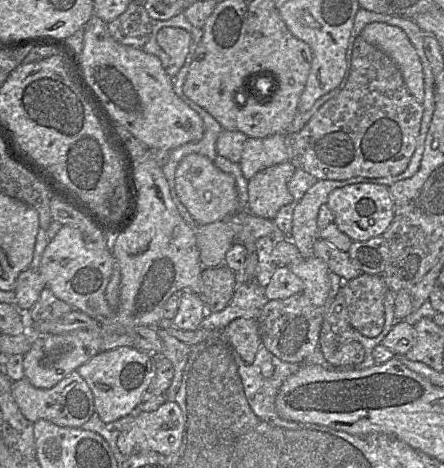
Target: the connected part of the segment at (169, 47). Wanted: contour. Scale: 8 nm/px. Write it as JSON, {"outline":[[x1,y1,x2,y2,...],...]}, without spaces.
{"outline":[[165,27,158,31,156,40,170,58,166,73,169,77,175,78,189,53,192,37,182,28]]}

